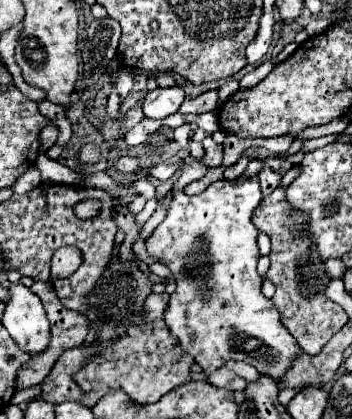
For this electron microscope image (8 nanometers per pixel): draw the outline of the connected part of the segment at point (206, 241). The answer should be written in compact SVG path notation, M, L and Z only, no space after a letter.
M247 178L241 184L217 180L197 196L187 196L183 190L171 190L167 218L147 238L145 246L153 258L169 262L167 266L175 274L177 290L169 298L165 322L171 334L179 338L179 346L195 358L203 372L211 374L227 360L243 360L279 382L285 370L293 366L293 358L301 354L301 348L281 324L279 310L261 292L263 276L257 272L261 254L257 248L257 228L251 222L251 214L261 198L261 184L255 178Z

